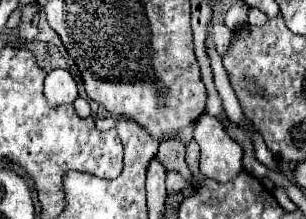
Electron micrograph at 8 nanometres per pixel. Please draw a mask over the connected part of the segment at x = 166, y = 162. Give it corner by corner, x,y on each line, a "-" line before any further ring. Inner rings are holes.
169,137
159,145
157,159
161,159
161,165
165,171
177,171
183,175
183,179
191,181
191,171
185,163
185,145
179,141
179,137

